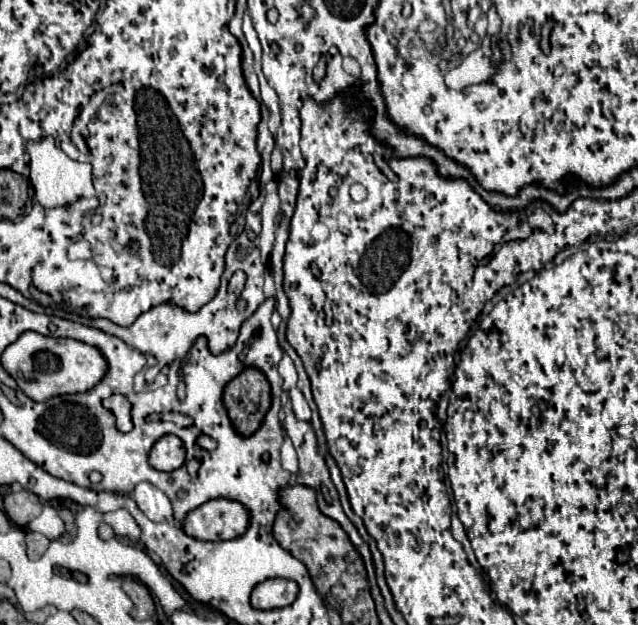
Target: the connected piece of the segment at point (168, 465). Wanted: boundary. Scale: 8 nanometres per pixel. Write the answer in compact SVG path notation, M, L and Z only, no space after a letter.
M163 435L155 441L149 463L159 471L175 471L185 463L185 447L177 435Z

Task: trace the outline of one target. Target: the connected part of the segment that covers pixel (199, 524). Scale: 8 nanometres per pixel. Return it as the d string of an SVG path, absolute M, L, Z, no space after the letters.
M213 499L187 513L183 531L201 541L235 539L249 527L249 511L229 499Z

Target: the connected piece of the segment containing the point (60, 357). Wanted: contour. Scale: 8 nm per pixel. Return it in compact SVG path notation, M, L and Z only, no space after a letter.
M25 331L15 343L11 343L1 355L1 365L33 401L45 401L63 393L89 391L107 371L107 361L95 347L75 339L47 337L37 331Z

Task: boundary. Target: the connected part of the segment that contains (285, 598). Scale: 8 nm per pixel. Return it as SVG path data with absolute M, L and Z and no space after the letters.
M265 579L251 593L253 609L279 609L287 607L297 599L299 585L291 579Z

